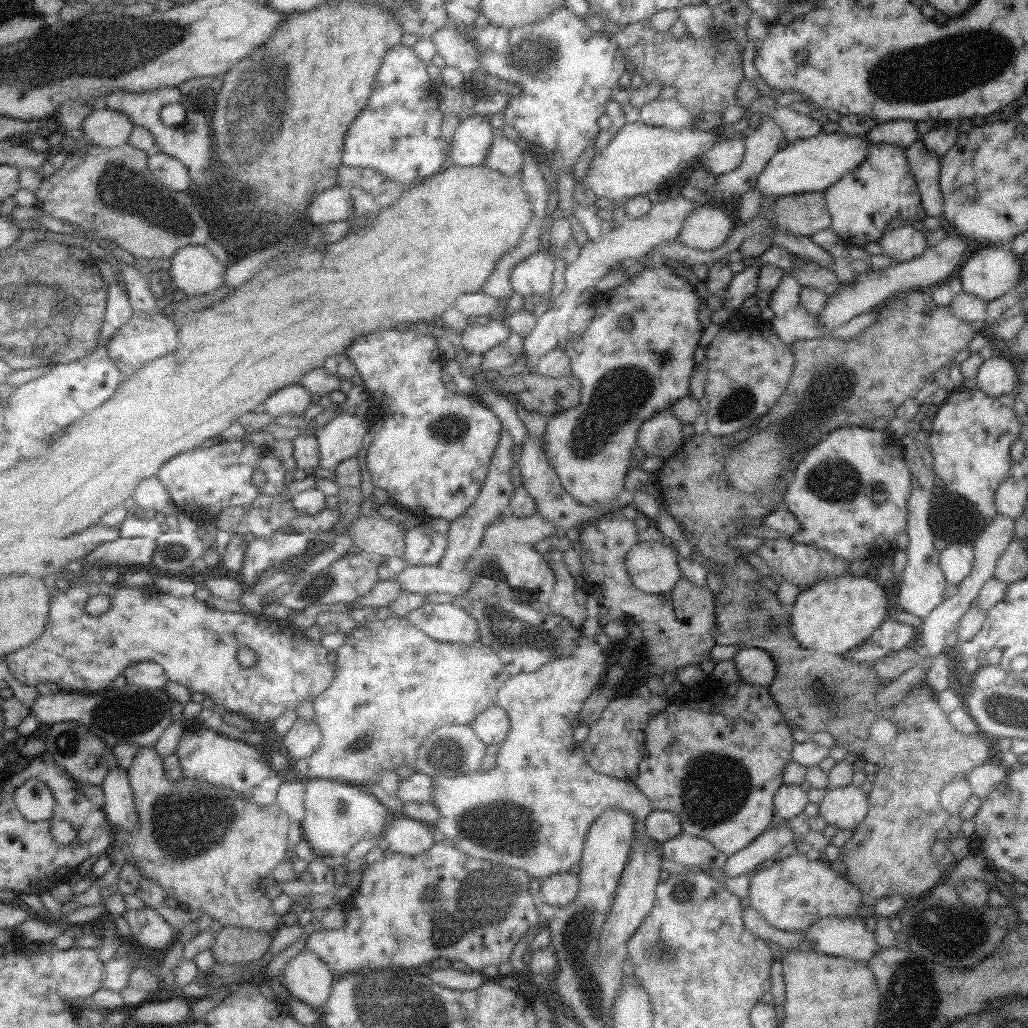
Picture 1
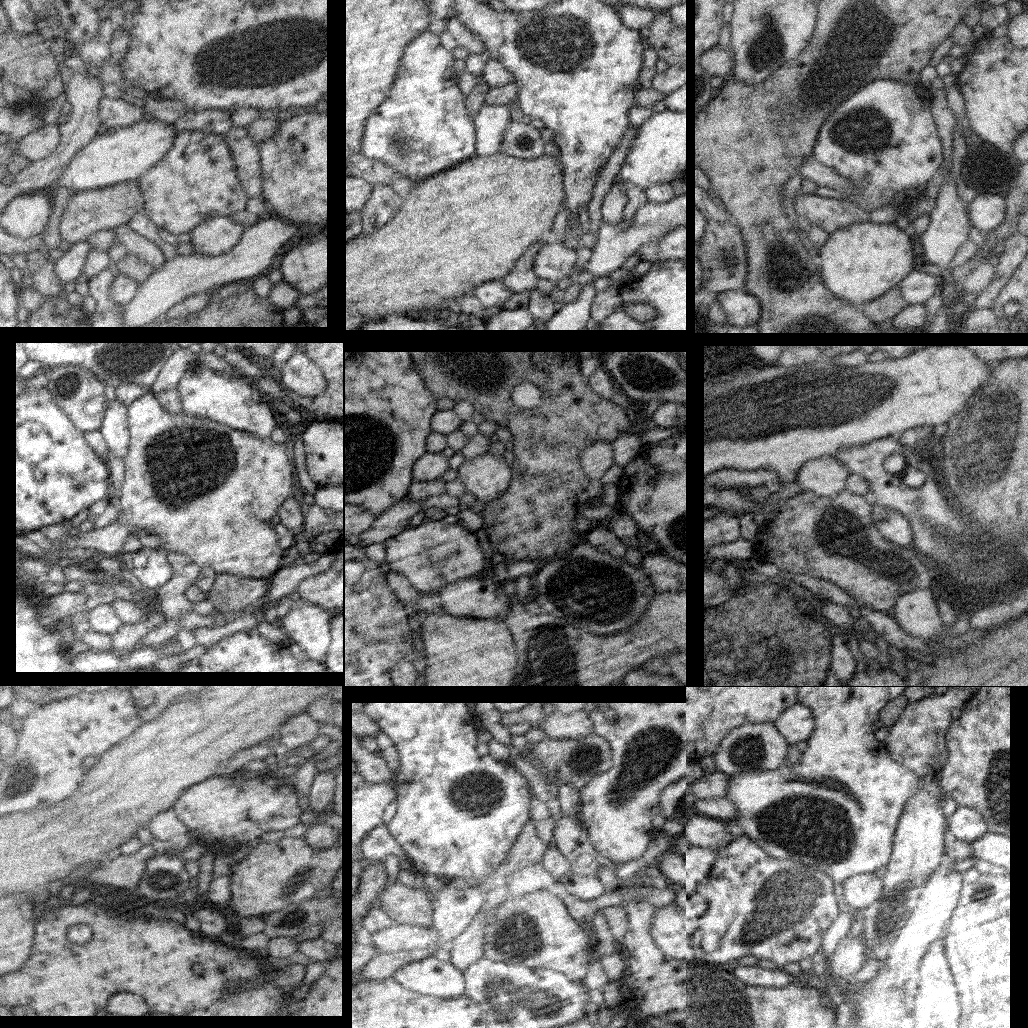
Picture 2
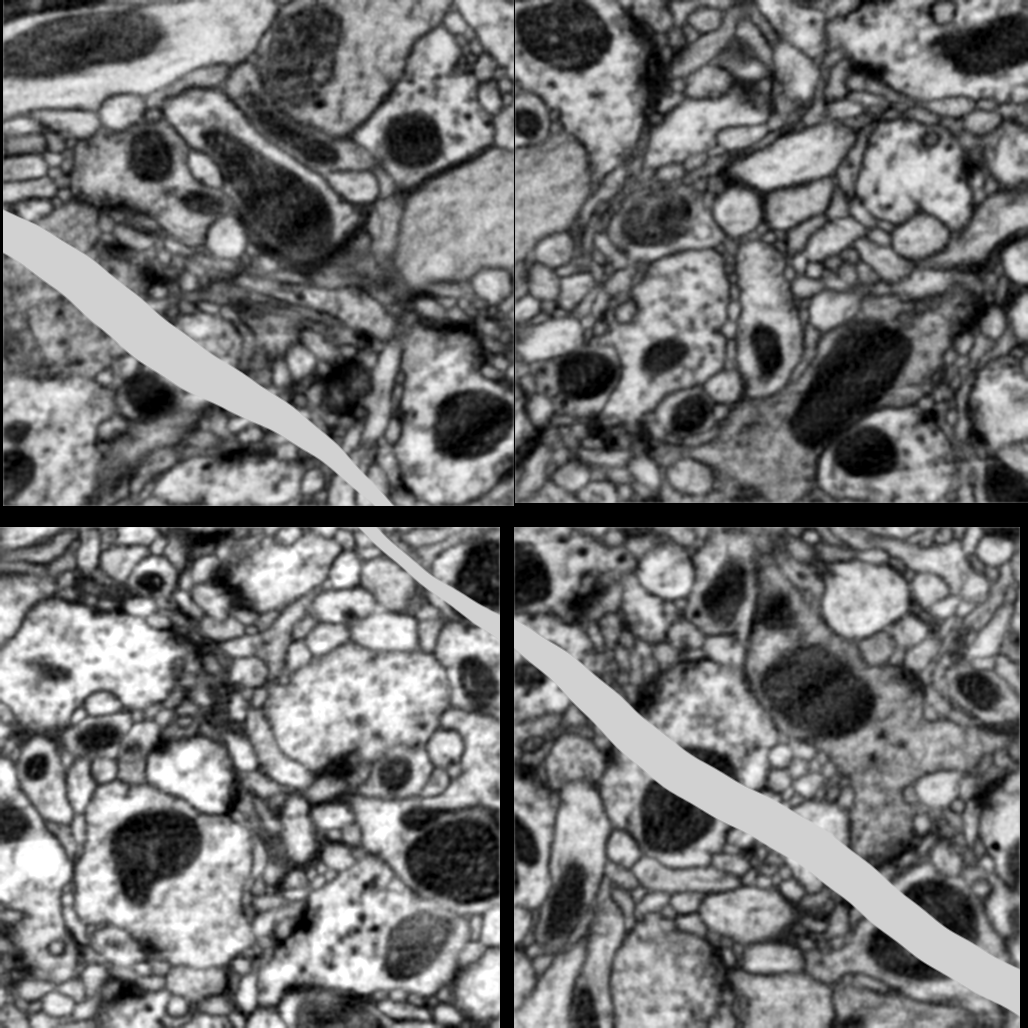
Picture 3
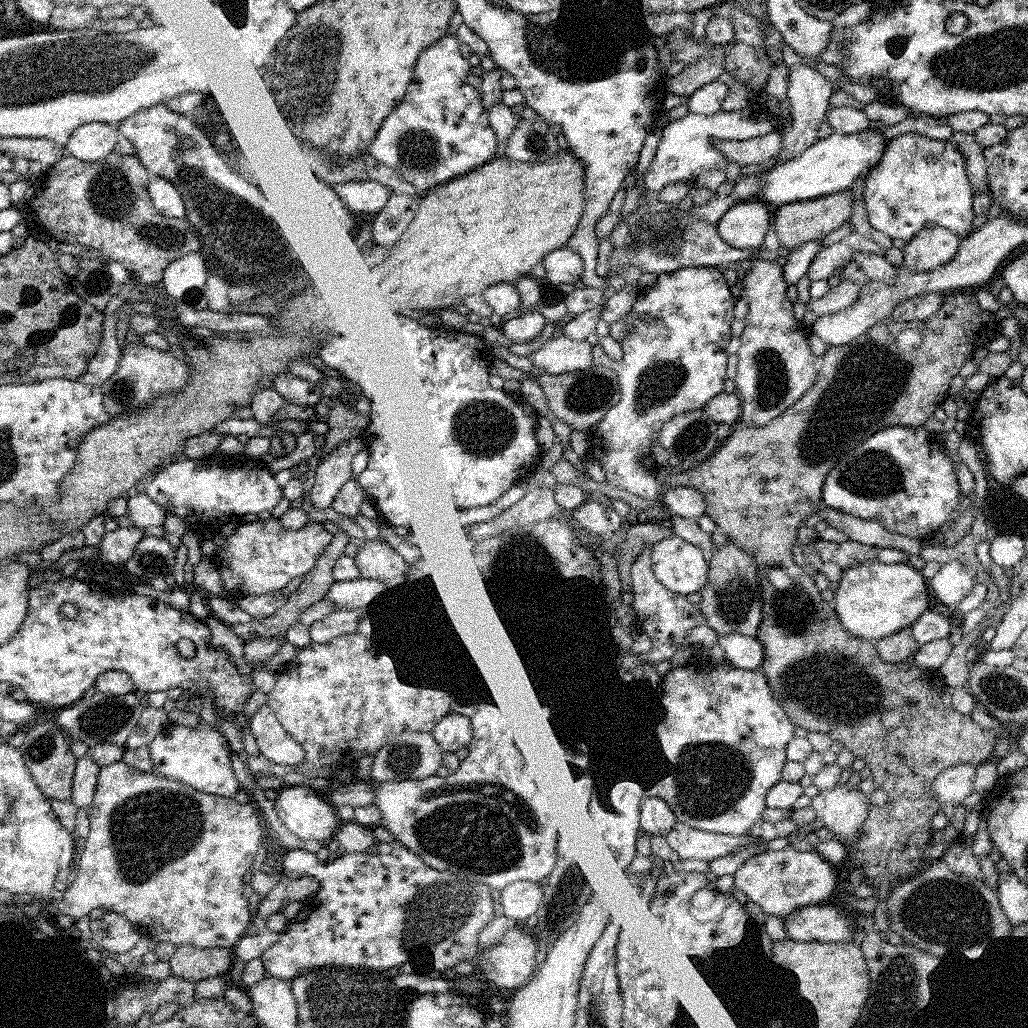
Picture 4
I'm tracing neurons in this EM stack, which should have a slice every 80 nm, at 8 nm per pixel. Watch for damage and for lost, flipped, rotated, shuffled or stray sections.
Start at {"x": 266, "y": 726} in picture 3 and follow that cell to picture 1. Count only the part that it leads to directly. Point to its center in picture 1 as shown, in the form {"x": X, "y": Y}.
{"x": 304, "y": 739}

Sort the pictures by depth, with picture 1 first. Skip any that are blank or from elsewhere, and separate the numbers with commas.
1, 2, 4, 3

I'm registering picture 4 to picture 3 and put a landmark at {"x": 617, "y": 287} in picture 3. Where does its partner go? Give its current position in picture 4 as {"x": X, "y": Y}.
{"x": 622, "y": 304}

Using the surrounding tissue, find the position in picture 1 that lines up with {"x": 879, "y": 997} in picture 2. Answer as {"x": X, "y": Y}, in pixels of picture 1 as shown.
{"x": 573, "y": 999}

